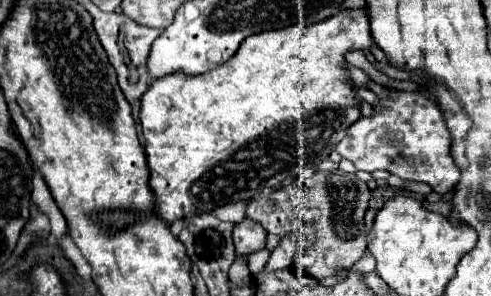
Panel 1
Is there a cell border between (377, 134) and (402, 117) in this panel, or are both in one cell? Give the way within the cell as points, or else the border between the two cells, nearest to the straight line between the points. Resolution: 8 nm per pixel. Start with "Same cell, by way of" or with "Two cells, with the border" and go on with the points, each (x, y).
Same cell, by way of (391, 128)

